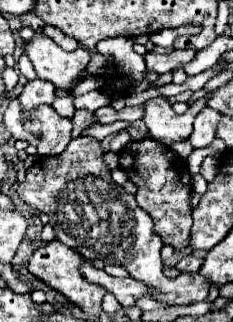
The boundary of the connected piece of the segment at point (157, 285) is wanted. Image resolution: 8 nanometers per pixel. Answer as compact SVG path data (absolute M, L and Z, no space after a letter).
M90 136L74 138L58 158L38 158L16 192L22 202L50 218L50 226L62 244L78 250L84 258L122 266L134 280L148 286L156 302L180 306L206 300L208 286L198 272L181 273L176 280L162 274L162 240L152 230L152 218L136 204L132 194L126 194L122 188L80 188L80 184L76 184L84 178L98 178L114 186L102 154L100 140Z

